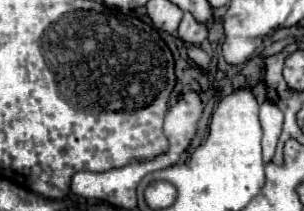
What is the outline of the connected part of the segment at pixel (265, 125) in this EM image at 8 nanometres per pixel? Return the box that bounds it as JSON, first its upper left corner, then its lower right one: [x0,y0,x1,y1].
[260,103,282,165]

